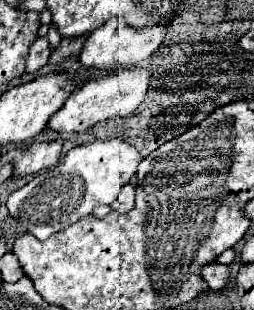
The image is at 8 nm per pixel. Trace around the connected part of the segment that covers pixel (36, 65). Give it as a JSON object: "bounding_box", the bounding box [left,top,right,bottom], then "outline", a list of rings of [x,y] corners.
{"bounding_box":[26,38,50,72],"outline":[[[38,38],[30,46],[30,56],[28,56],[28,62],[26,62],[26,72],[36,72],[42,66],[46,66],[48,64],[48,56],[50,56],[48,40],[46,38]]]}

